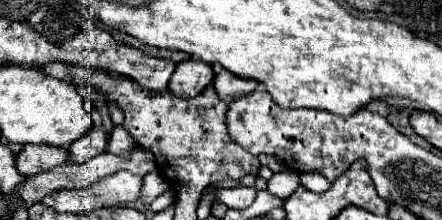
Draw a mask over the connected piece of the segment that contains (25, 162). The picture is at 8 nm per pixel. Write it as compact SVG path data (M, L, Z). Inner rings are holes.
M24 144L22 152L16 156L16 168L20 168L24 176L34 176L68 162L68 156L70 154L66 148L48 144Z

